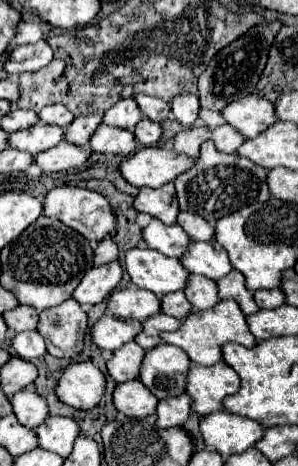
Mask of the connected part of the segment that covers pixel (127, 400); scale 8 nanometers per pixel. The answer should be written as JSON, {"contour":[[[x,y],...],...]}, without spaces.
{"contour":[[[131,379],[115,387],[113,403],[117,411],[129,417],[147,417],[155,413],[157,397],[139,379]]]}

